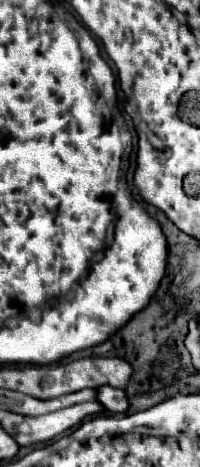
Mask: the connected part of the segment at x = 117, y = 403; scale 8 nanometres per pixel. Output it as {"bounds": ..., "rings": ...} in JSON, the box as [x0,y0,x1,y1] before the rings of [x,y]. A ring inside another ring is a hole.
{"bounds":[98,386,128,414],"rings":[[[102,386],[98,388],[98,398],[102,402],[102,406],[106,406],[108,412],[120,412],[124,414],[128,410],[128,398],[126,392],[120,388],[112,388],[112,386]]]}

